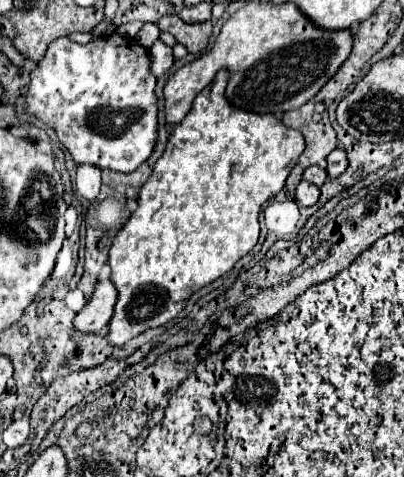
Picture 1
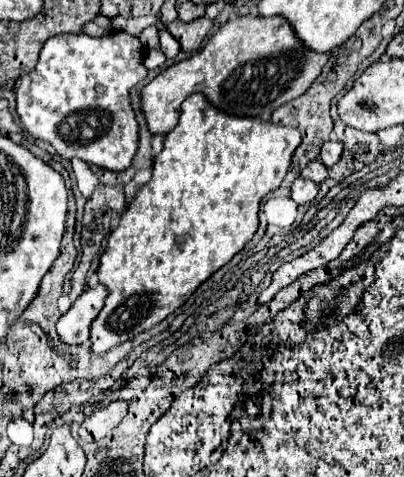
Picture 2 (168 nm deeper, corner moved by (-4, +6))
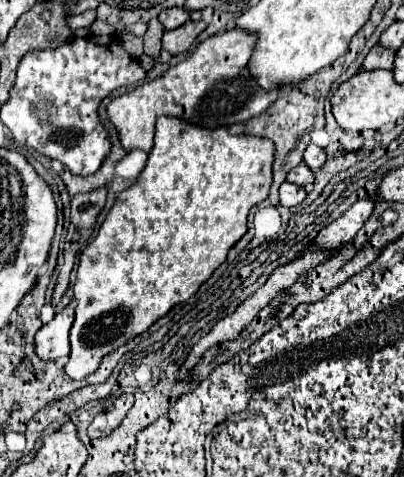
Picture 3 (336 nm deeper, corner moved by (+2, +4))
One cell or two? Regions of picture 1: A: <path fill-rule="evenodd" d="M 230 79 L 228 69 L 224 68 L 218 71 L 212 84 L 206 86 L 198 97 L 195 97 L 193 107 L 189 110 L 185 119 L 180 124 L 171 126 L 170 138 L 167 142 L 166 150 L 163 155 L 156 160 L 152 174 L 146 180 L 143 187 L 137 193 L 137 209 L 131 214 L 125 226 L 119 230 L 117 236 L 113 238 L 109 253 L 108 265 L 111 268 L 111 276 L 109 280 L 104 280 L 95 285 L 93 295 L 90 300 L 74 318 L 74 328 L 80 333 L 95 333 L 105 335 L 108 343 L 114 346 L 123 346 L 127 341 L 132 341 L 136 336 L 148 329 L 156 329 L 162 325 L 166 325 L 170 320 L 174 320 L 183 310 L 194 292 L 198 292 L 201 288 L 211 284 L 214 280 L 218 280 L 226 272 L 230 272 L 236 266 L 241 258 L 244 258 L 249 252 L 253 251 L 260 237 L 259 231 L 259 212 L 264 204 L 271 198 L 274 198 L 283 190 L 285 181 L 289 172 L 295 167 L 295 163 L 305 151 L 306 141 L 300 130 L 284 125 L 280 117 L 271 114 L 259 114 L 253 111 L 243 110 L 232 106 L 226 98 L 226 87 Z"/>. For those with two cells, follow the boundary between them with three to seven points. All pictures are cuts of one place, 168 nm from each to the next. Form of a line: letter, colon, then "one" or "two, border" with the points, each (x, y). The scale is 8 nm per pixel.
A: two, border (110, 279), (115, 286), (116, 296), (106, 334)

